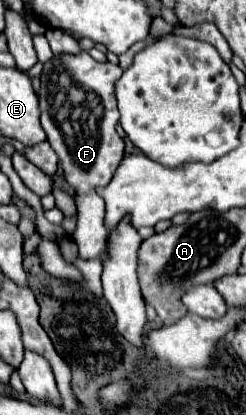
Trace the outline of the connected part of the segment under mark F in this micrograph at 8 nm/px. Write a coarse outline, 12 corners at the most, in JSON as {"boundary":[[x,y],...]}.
{"boundary":[[88,52],[42,68],[40,122],[76,190],[80,258],[104,252],[124,158],[114,82]]}

